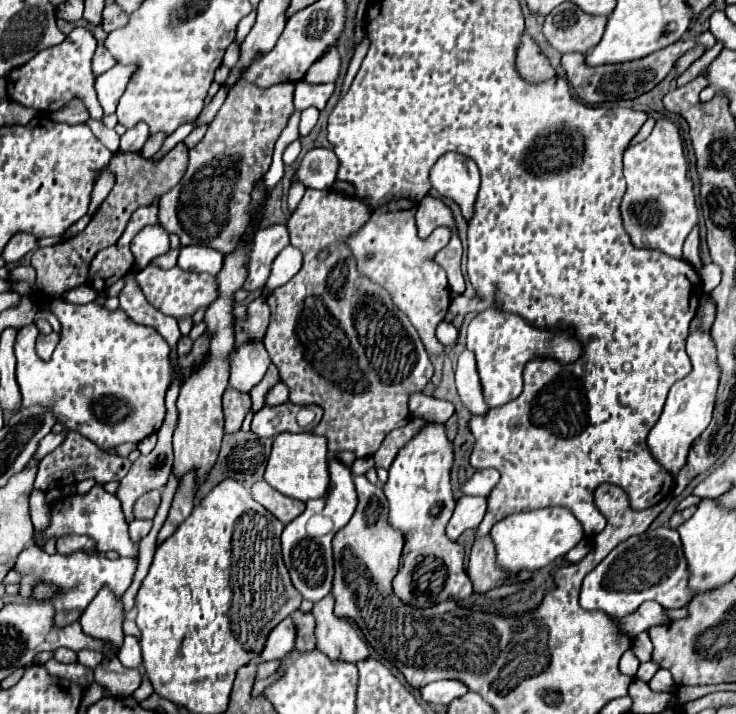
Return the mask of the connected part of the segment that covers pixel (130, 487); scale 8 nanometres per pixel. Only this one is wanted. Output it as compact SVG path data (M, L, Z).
M174 383L170 389L168 389L168 395L166 395L166 419L164 419L164 425L160 427L158 431L158 445L154 447L154 451L150 455L140 455L134 463L132 463L132 469L130 473L120 481L118 485L118 491L116 491L116 497L120 499L122 503L122 511L126 515L126 523L130 523L134 519L134 503L138 497L142 497L144 493L152 491L152 489L164 489L166 481L168 481L168 475L170 475L170 469L172 469L172 433L174 433L174 427L178 423L178 409L176 409L176 399L178 399L178 391L180 391L180 385Z

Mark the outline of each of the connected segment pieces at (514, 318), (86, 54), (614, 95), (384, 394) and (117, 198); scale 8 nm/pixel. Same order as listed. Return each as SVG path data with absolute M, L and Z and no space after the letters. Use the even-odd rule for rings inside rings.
M496 307L478 313L470 321L466 341L468 341L468 349L476 355L484 399L490 407L500 407L504 403L510 403L522 393L522 371L530 359L550 357L562 365L570 365L582 355L582 343L572 331L538 329L526 323L526 319Z
M78 27L74 29L62 45L50 47L40 51L34 59L26 65L14 69L8 77L8 97L18 101L24 107L32 107L36 111L54 112L70 103L74 97L82 97L88 105L90 117L101 119L104 115L96 91L94 91L94 71L92 71L92 57L96 49L96 39L92 37L90 29Z
M710 31L698 35L698 37L686 37L678 43L672 43L670 47L664 47L662 51L654 51L654 55L646 55L646 59L636 59L634 63L614 63L610 67L586 67L582 53L566 53L562 55L562 67L568 75L568 83L576 89L578 97L586 103L606 103L606 101L620 101L620 99L634 99L642 93L648 93L654 89L674 67L676 59L680 59L688 49L692 49L696 43L700 43L708 49L716 43L714 35Z
M336 181L332 189L306 189L296 213L288 219L290 243L302 251L304 263L286 285L274 289L266 299L272 315L264 347L280 371L280 381L290 389L290 401L294 405L320 405L324 409L322 421L312 433L328 439L328 453L352 451L356 457L372 457L390 431L410 421L408 397L426 387L432 377L432 363L410 319L392 303L384 287L362 277L350 247L344 243L358 227L364 227L370 211L354 199L350 183ZM324 249L328 249L328 257L318 259L318 253Z
M178 143L158 165L154 165L150 159L142 159L138 153L124 153L124 155L114 153L114 159L110 161L108 169L114 171L116 185L110 191L110 195L104 199L104 203L98 207L92 221L88 223L88 227L84 231L80 231L76 237L70 237L58 245L40 247L34 251L32 267L38 273L38 279L36 279L38 291L56 299L74 287L86 285L88 267L90 267L90 261L94 259L94 255L98 251L114 245L120 239L130 215L138 207L150 205L156 195L164 195L174 185L178 185L178 181L182 179L182 175L186 171L186 165L188 165L188 149L184 143Z

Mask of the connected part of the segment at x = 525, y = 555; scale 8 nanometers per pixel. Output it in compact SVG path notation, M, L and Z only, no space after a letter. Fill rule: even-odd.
M546 507L546 509L536 509L528 513L516 513L510 515L502 521L498 521L492 531L490 531L494 543L496 543L496 553L498 553L498 565L508 569L508 571L536 571L540 567L546 567L552 559L566 555L572 547L580 543L584 537L584 529L570 513L570 509L564 507Z

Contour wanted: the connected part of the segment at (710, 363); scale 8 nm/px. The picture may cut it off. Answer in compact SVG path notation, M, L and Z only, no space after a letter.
M698 316L690 323L688 339L686 339L686 353L690 355L692 371L690 371L690 375L686 375L684 379L680 379L678 383L672 385L666 405L664 405L664 411L648 435L648 447L650 447L652 455L672 475L676 475L684 467L692 441L708 427L708 423L712 419L718 381L720 381L714 341L712 341L710 331L700 328Z

